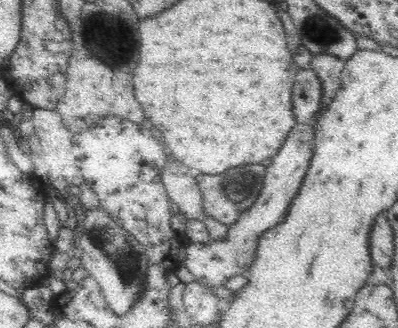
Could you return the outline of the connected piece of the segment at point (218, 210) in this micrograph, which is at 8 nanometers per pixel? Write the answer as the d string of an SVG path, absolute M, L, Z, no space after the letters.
M236 166L236 170L222 172L220 176L196 173L196 182L203 196L204 215L209 215L225 225L234 224L238 216L250 208L260 194L265 172L265 166Z

